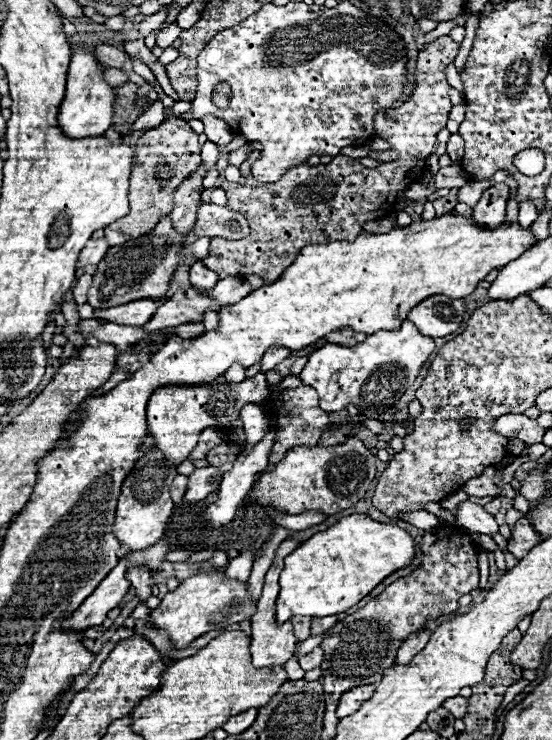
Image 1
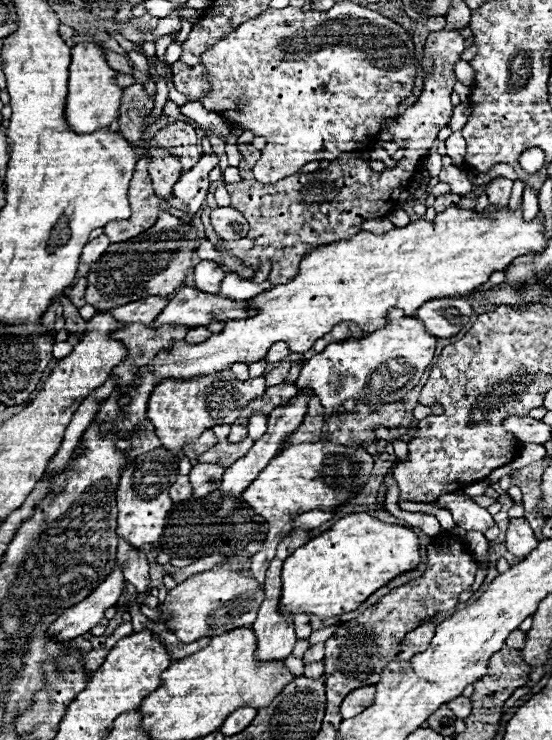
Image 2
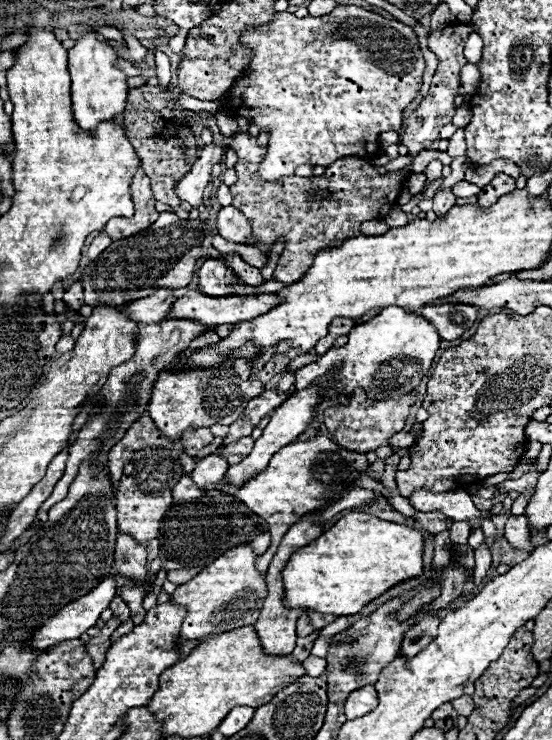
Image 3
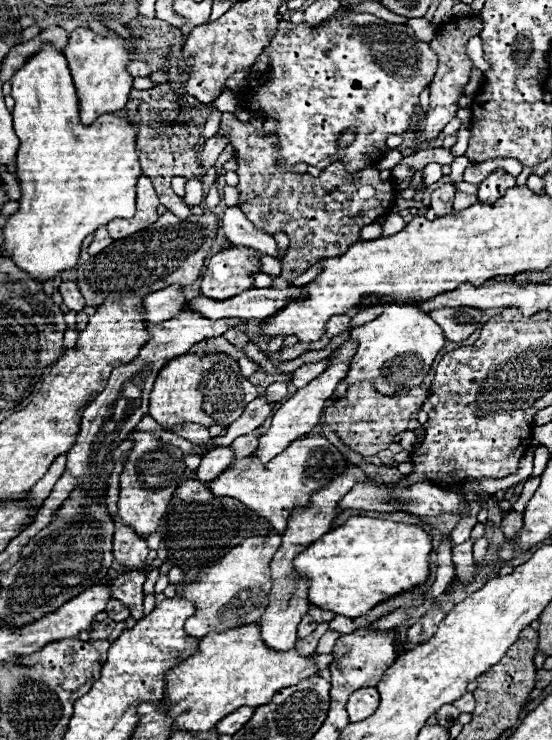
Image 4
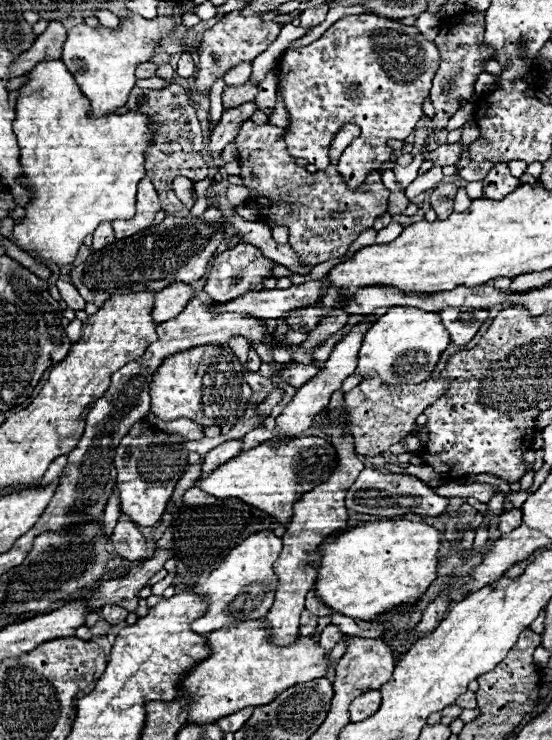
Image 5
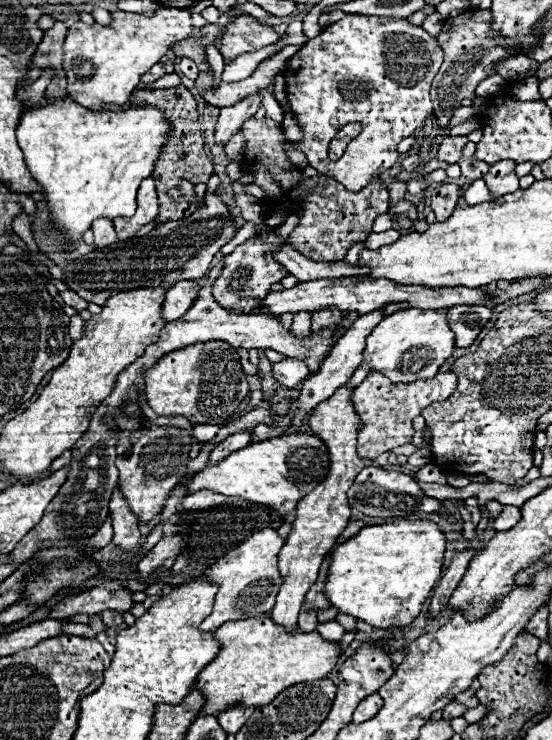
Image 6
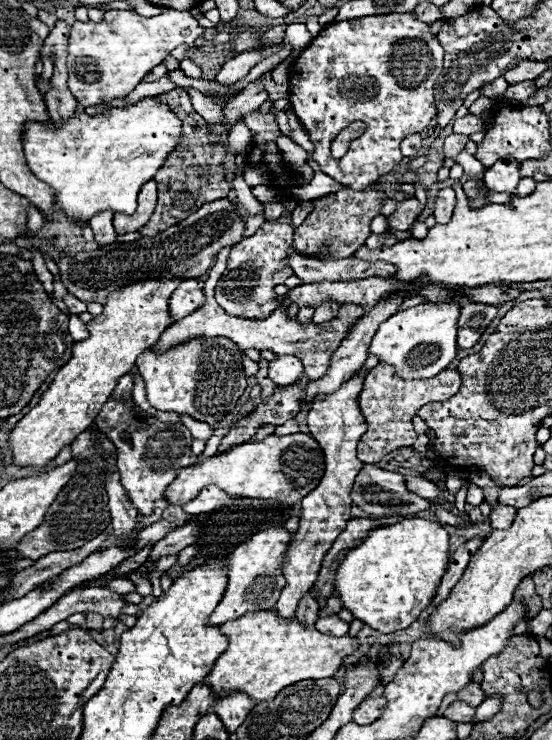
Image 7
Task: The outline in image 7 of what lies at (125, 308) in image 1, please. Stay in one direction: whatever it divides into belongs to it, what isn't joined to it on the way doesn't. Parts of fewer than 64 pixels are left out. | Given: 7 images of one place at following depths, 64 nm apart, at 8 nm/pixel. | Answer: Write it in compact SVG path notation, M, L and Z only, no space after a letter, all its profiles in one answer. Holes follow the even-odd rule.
M182 280L176 292L170 296L170 316L180 320L204 304L204 282L202 280Z

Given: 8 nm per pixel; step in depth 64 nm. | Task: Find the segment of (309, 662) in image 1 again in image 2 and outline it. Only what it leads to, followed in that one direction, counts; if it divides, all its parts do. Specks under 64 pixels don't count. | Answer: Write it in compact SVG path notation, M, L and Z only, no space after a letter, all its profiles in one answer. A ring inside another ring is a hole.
M318 642L314 646L308 648L308 652L304 654L304 662L318 662L324 658L324 642Z

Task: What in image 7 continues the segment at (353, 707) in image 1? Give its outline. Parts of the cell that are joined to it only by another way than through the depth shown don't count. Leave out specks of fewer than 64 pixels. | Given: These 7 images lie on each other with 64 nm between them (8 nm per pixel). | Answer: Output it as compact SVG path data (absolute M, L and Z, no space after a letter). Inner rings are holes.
M366 698L352 716L354 724L372 724L386 710L386 698Z

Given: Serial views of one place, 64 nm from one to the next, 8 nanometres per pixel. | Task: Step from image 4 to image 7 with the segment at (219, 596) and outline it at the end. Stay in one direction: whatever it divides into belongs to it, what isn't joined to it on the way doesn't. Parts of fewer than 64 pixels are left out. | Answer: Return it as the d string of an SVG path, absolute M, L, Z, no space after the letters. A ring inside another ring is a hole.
M266 528L264 532L254 534L248 542L240 544L228 558L228 588L210 616L210 626L220 626L228 620L236 620L244 616L246 612L258 612L258 610L272 610L280 598L282 588L286 586L286 578L282 572L284 560L286 560L286 550L290 546L292 532L286 528Z

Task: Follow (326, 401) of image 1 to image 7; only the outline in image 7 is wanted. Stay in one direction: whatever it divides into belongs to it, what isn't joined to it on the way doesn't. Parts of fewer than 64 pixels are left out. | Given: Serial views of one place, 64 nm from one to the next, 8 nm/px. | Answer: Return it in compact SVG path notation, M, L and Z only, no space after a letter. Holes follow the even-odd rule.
M422 302L418 306L400 310L380 324L372 344L370 354L376 354L380 362L392 364L396 374L404 380L430 378L448 368L448 364L456 358L456 334L458 334L458 316L460 302ZM276 356L274 360L270 360L268 376L278 386L290 386L294 384L294 380L302 378L302 374L302 362L294 356Z

